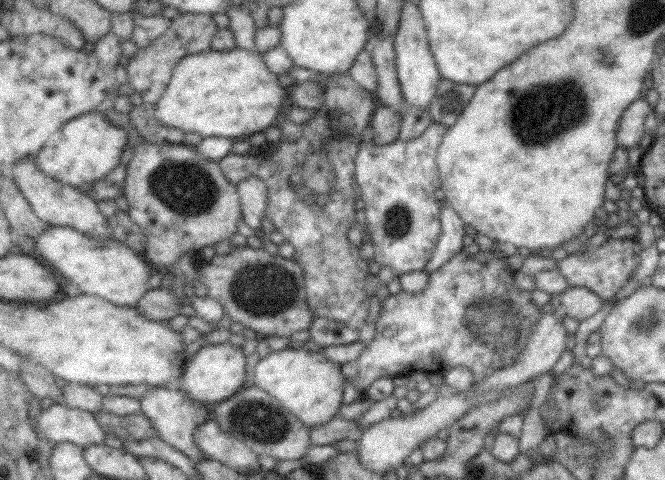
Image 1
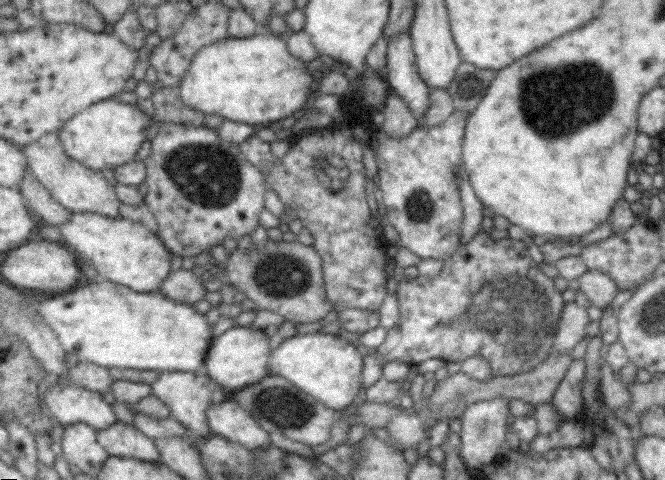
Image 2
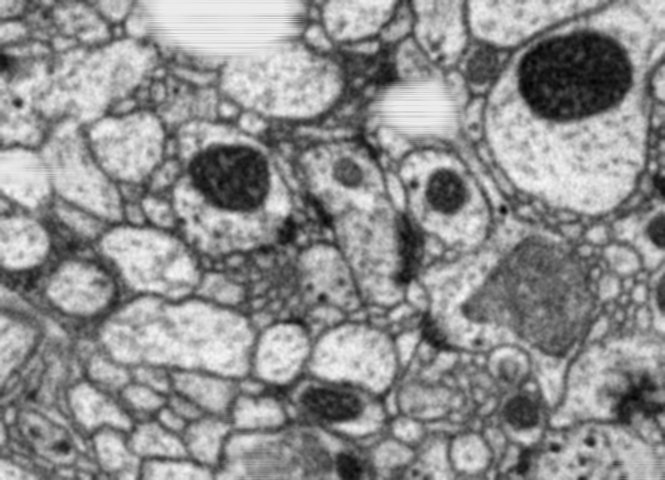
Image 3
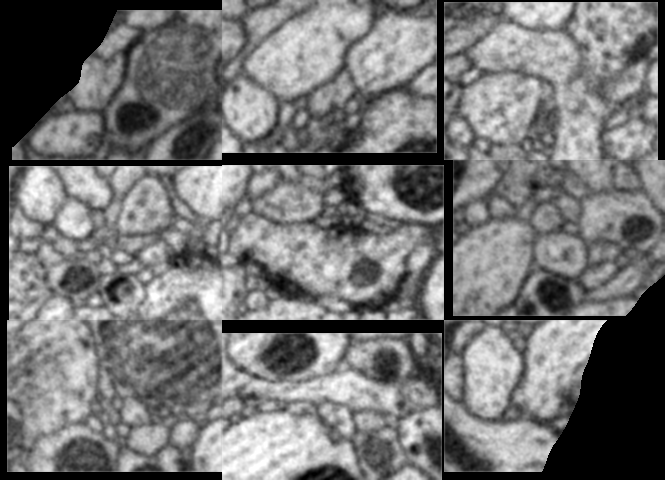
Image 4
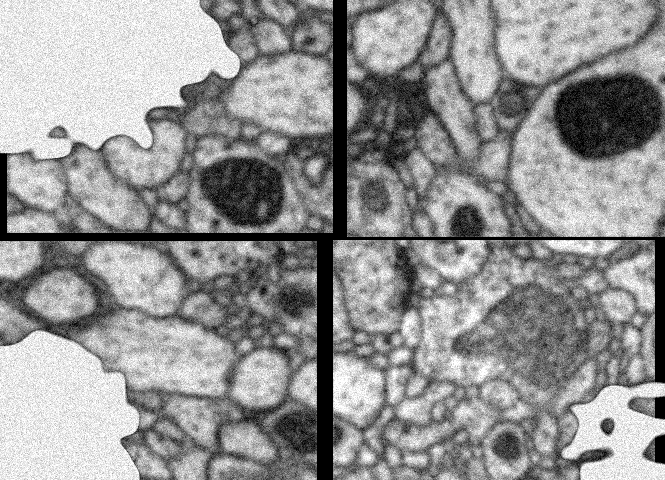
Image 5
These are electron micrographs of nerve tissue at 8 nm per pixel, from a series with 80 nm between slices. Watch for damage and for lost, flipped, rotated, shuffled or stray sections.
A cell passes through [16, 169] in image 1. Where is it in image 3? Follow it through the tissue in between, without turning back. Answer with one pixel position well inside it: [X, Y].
[75, 178]

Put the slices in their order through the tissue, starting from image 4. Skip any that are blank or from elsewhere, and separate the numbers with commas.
4, 3, 5, 2, 1

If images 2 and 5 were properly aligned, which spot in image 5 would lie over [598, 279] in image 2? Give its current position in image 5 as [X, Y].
[617, 298]

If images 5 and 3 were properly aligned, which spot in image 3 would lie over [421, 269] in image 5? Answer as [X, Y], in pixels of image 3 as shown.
[422, 237]

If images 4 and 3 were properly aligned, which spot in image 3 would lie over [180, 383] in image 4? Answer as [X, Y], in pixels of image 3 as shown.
[560, 261]

